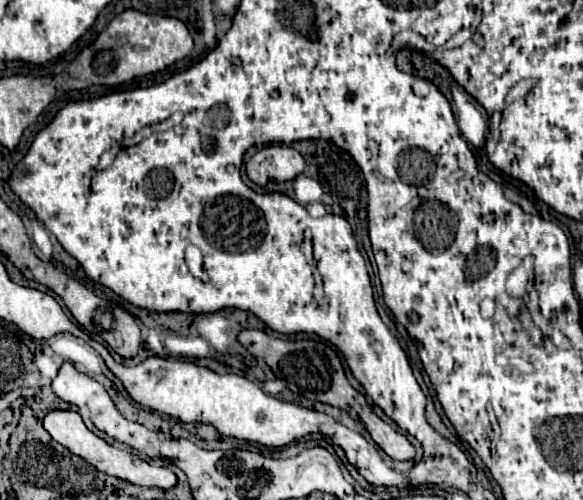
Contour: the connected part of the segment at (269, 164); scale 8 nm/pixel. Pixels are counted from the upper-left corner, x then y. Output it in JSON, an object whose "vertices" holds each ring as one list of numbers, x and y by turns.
{"vertices":[[267,146,259,150,247,164,245,172,251,182,265,186,269,180,295,180,305,168,303,156,289,146]]}

